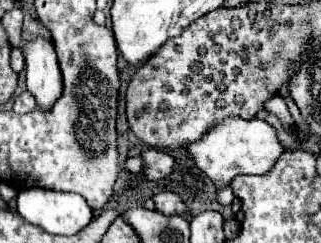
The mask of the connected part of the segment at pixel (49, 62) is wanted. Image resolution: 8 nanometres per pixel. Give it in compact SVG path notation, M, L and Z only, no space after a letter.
M37 38L27 44L19 42L19 48L25 56L27 90L35 96L37 106L47 112L61 98L61 70L55 46L45 38Z

